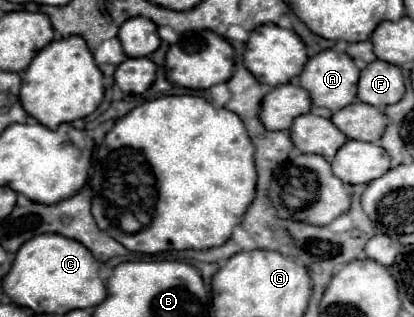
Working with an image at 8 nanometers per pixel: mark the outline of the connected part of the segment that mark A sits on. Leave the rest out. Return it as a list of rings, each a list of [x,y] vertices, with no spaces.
[[[326,49],[314,55],[312,59],[308,59],[308,65],[300,75],[300,87],[304,87],[310,93],[310,99],[314,105],[328,107],[330,111],[338,111],[354,101],[358,77],[360,77],[360,71],[354,65],[352,57],[348,57],[346,53],[338,53],[334,49]]]

